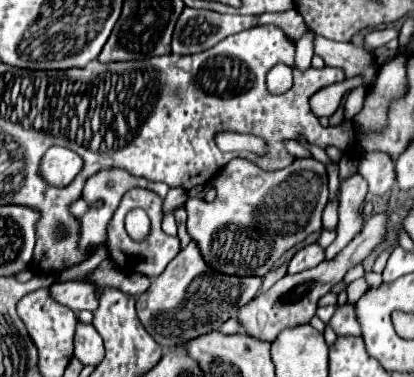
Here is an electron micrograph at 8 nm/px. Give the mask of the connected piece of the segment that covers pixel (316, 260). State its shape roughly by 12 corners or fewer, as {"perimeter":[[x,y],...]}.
{"perimeter":[[318,244],[298,250],[288,264],[288,274],[314,268],[324,260]]}

